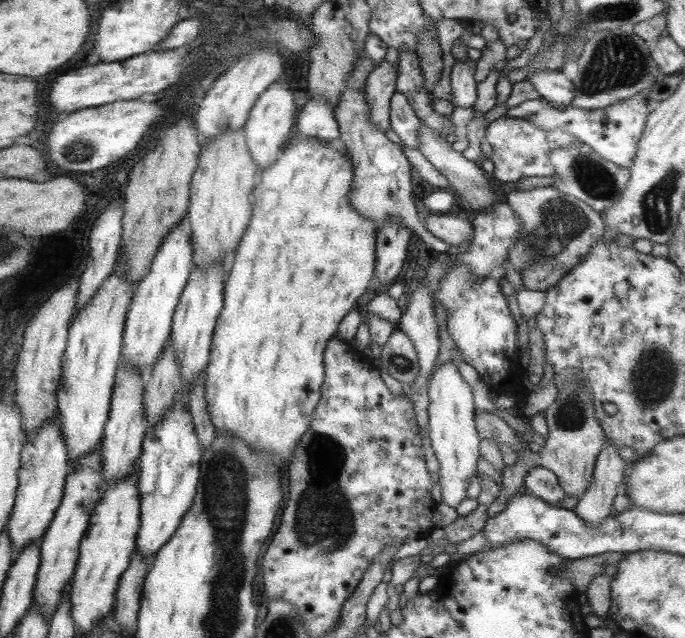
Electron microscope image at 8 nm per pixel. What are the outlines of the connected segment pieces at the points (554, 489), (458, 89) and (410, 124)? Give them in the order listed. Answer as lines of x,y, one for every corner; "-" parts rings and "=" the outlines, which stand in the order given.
541,466
532,467
523,478
522,484
527,489
527,493
540,498
549,505
557,504
566,497
556,476
=
455,60
453,63
449,76
452,96
450,104
453,108
469,108
477,98
476,84
471,70
466,60
=
393,92
389,98
389,126
391,132
409,148
416,148
420,136
419,119
413,112
409,102
400,92

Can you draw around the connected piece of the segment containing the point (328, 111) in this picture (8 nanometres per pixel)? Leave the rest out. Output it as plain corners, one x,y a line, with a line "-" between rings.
319,96
307,100
307,104
297,114
297,136
331,144
337,142
339,127
333,116
333,108

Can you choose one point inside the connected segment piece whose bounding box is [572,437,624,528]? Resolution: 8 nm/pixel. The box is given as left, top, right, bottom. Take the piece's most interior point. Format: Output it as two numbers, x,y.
593,506

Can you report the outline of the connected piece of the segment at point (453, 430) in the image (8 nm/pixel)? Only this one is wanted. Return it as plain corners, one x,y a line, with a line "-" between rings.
452,361
435,368
431,379
428,380
428,386
427,432
435,460
439,465
435,484
441,486
440,502
455,509
465,498
469,478
477,474
477,446
480,438
474,424
476,408
473,406
471,388
461,378

